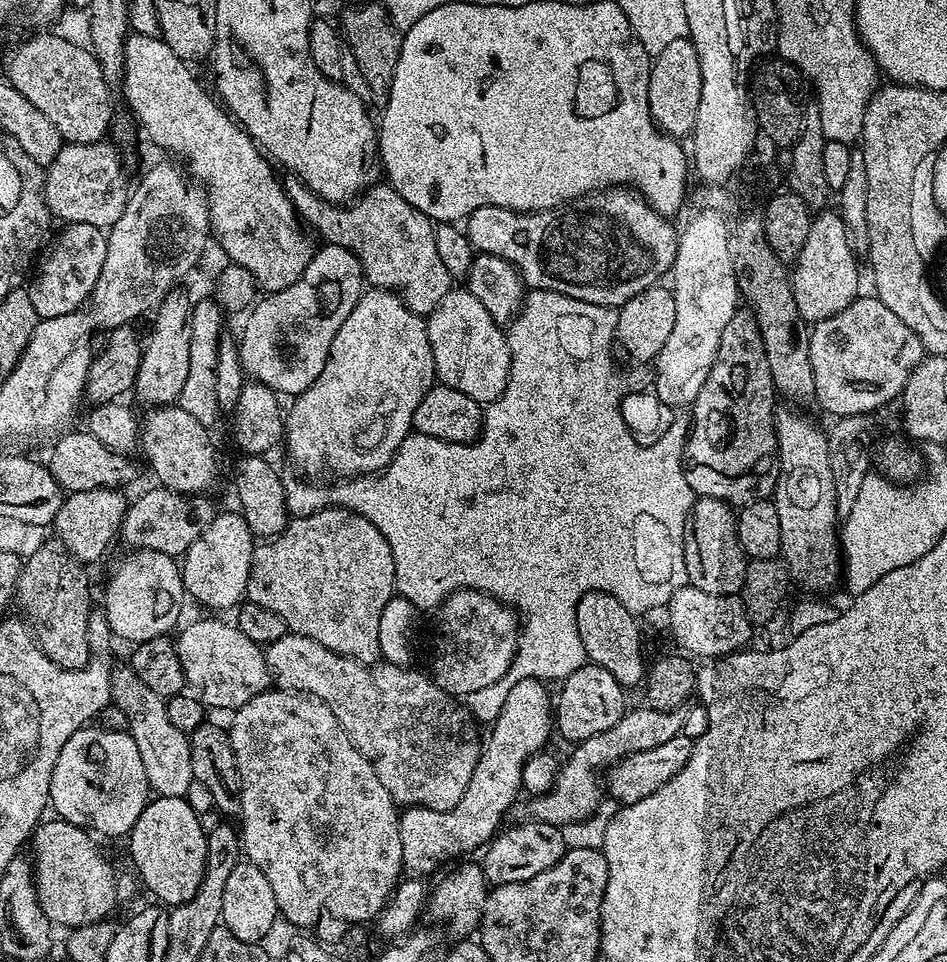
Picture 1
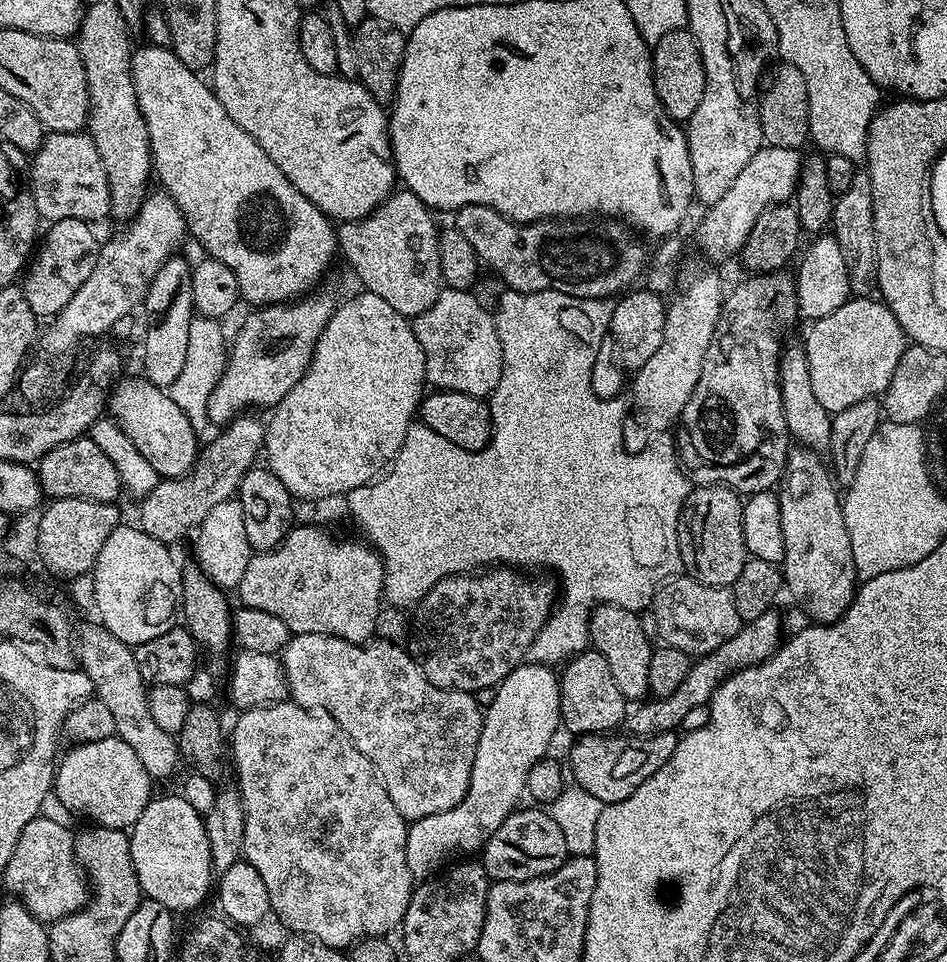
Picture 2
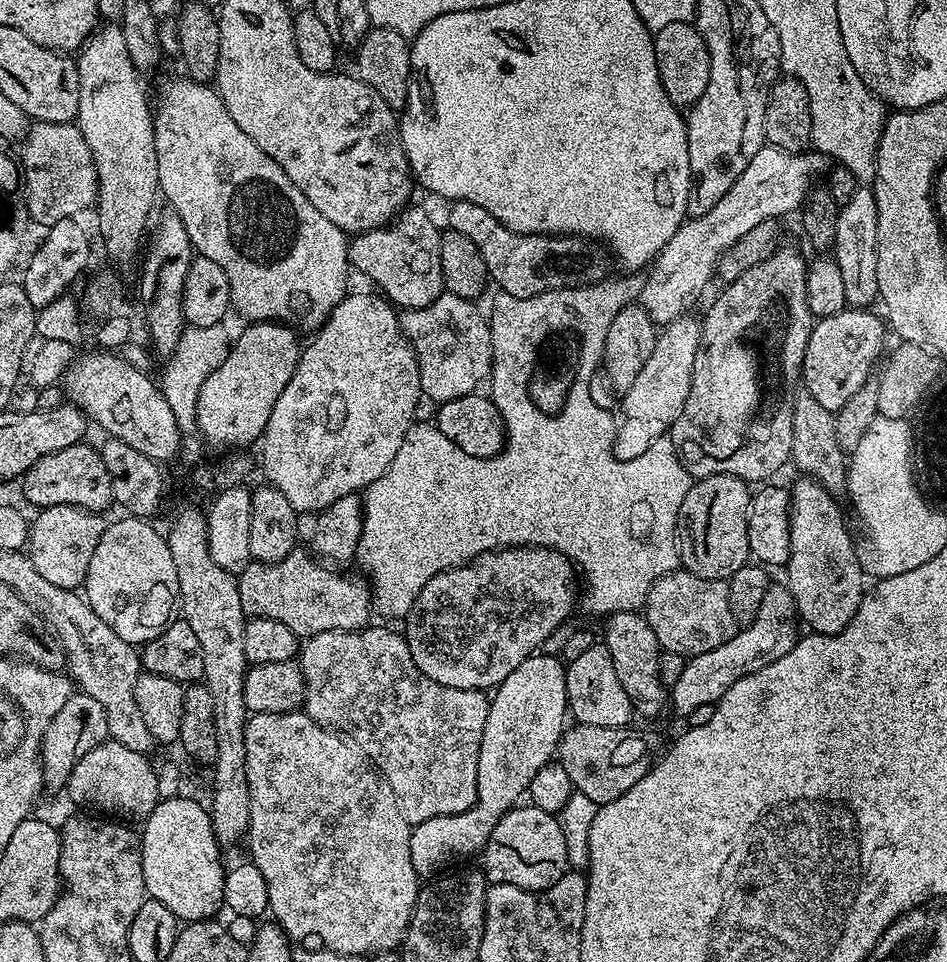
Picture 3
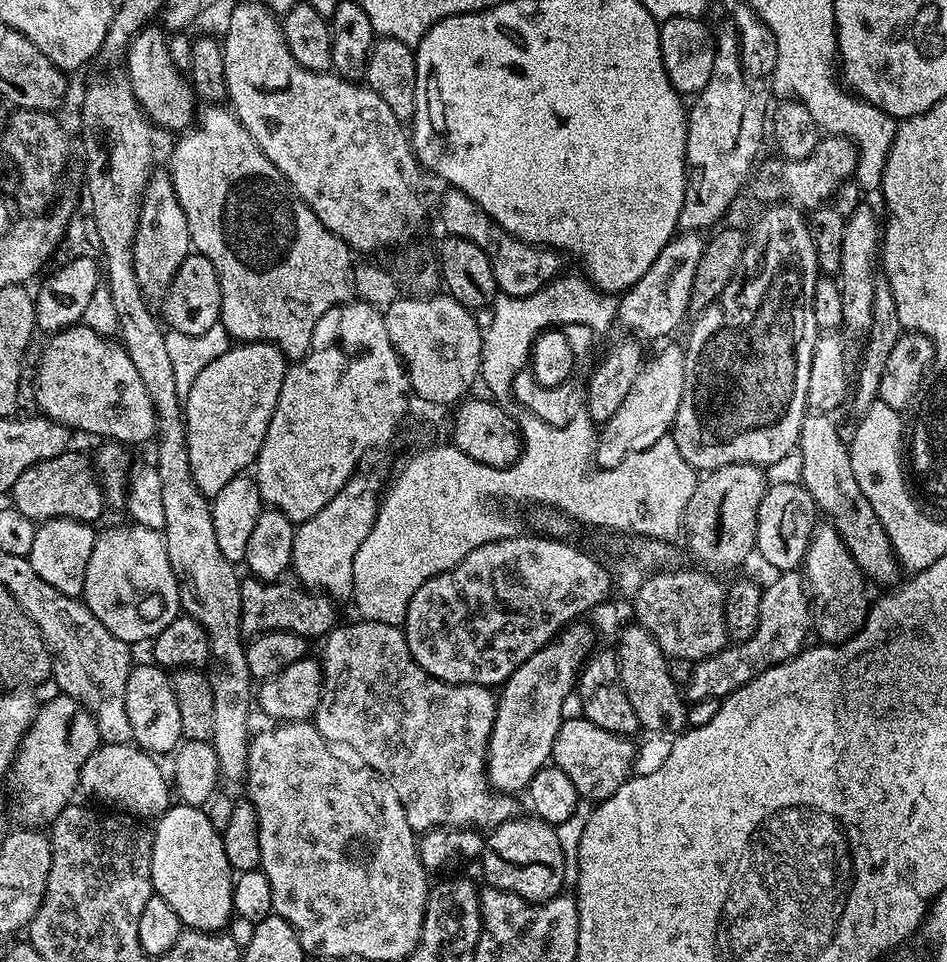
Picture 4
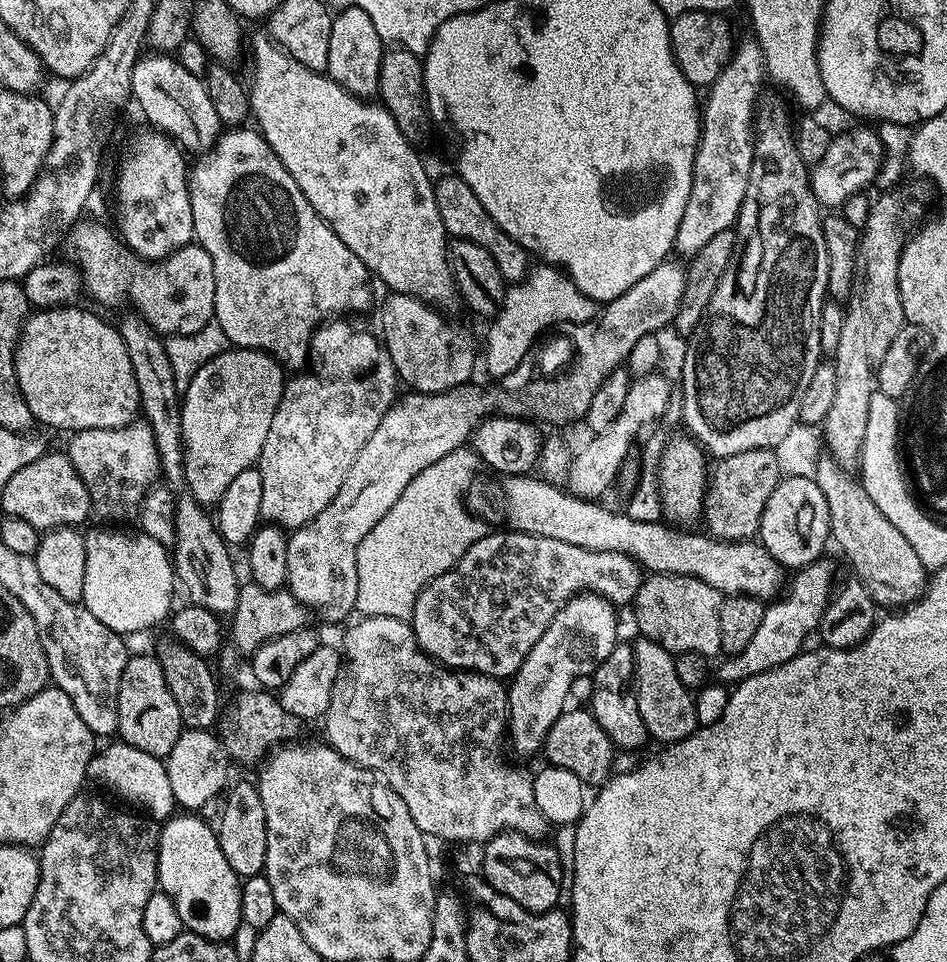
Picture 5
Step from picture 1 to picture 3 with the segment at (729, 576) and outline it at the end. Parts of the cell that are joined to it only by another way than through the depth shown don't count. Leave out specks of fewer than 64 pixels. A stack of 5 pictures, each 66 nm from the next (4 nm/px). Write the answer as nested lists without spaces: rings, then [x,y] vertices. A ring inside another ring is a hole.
[[[714,474],[699,477],[690,486],[676,519],[676,535],[680,550],[680,562],[685,572],[693,572],[698,578],[707,580],[728,580],[746,563],[748,550],[748,507],[752,501],[749,481],[730,474]]]

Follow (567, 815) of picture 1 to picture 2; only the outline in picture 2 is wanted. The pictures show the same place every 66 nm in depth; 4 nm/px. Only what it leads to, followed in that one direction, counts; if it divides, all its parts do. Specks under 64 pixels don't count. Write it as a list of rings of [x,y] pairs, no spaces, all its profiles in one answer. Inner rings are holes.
[[[770,610],[766,614],[758,614],[758,618],[747,621],[741,627],[740,632],[734,634],[734,638],[722,642],[722,646],[718,646],[718,650],[699,657],[693,663],[689,673],[686,674],[686,678],[672,694],[660,699],[649,699],[647,702],[633,707],[636,709],[633,712],[631,709],[626,716],[627,731],[633,736],[645,738],[657,736],[663,732],[676,732],[680,728],[682,718],[686,718],[688,711],[711,701],[713,692],[716,691],[724,677],[732,675],[739,668],[749,668],[751,664],[760,664],[763,660],[768,660],[776,653],[776,649],[780,647],[781,643],[780,616],[776,610]]]

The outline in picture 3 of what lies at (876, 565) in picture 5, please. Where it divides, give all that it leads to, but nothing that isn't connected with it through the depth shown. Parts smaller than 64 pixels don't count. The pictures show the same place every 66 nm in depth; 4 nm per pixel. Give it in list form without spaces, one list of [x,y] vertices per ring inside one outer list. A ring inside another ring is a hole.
[[[800,390],[792,397],[792,454],[791,463],[805,477],[817,480],[828,493],[845,491],[848,483],[848,460],[838,446],[836,417],[812,397],[808,391]]]

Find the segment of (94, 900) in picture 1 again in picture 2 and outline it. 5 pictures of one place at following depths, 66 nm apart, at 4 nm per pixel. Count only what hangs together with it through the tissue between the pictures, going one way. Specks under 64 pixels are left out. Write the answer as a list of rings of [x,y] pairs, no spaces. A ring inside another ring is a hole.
[[[47,814],[35,816],[18,834],[18,842],[14,846],[14,854],[10,854],[10,862],[6,862],[6,870],[2,873],[4,888],[21,904],[34,914],[44,925],[51,926],[63,916],[69,916],[83,908],[90,899],[90,886],[86,881],[85,873],[76,862],[76,837],[73,829],[68,829],[60,820],[51,820]]]

